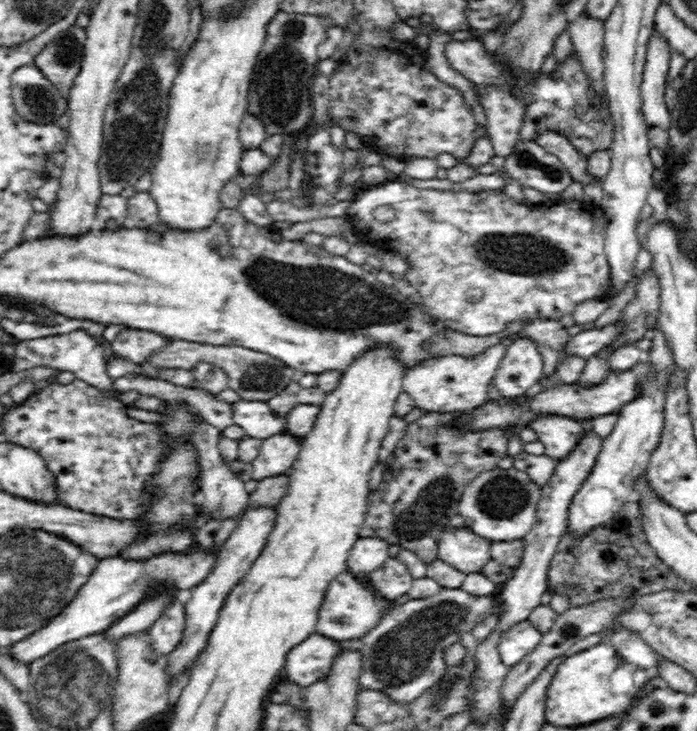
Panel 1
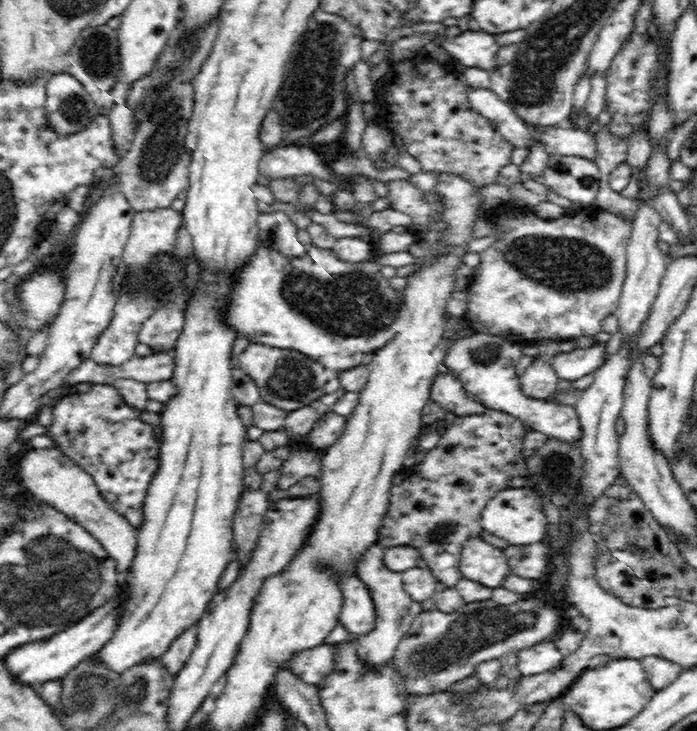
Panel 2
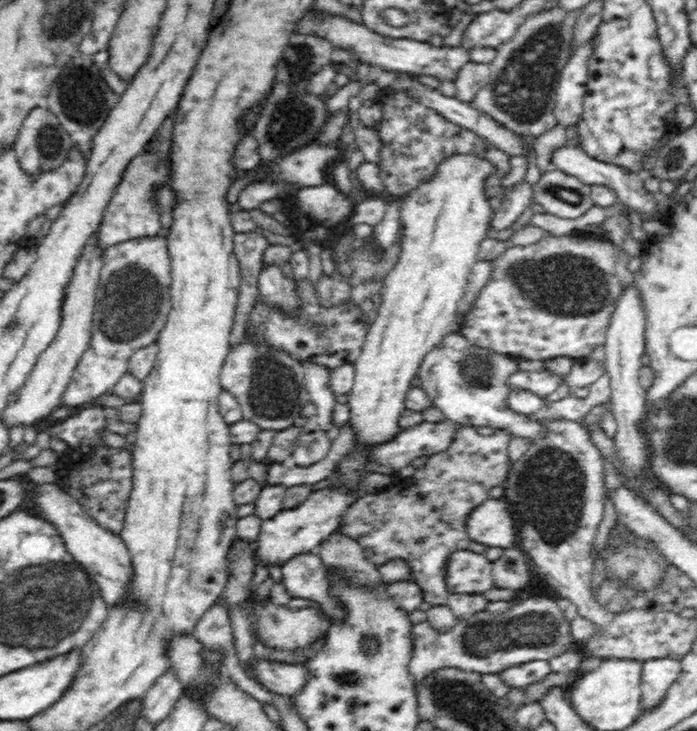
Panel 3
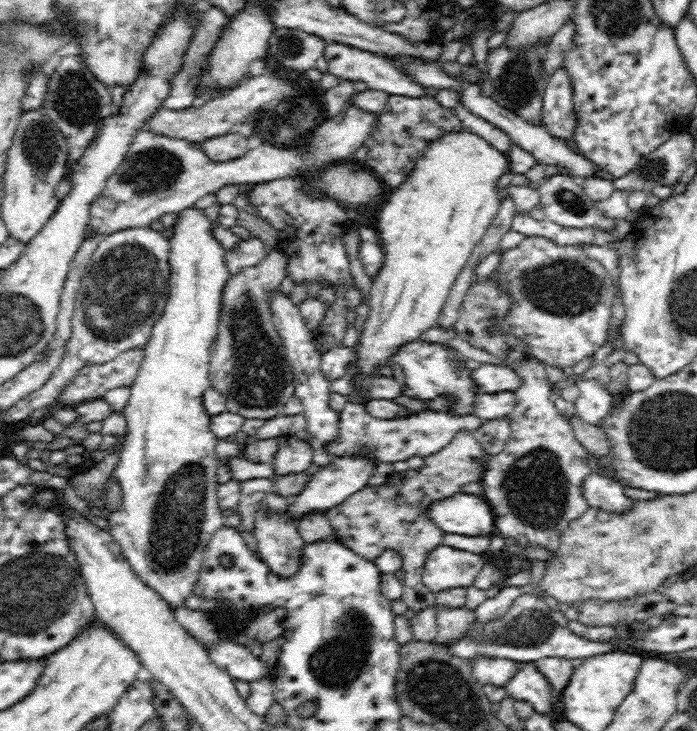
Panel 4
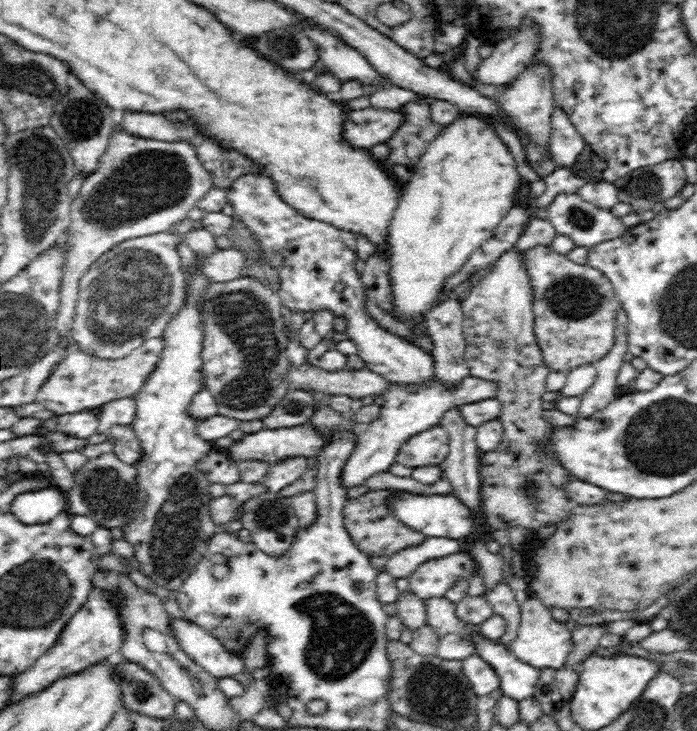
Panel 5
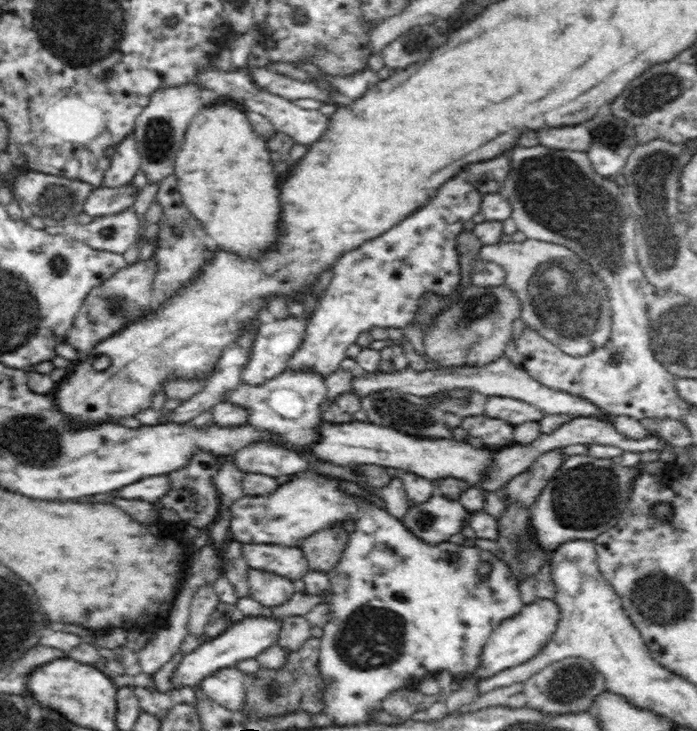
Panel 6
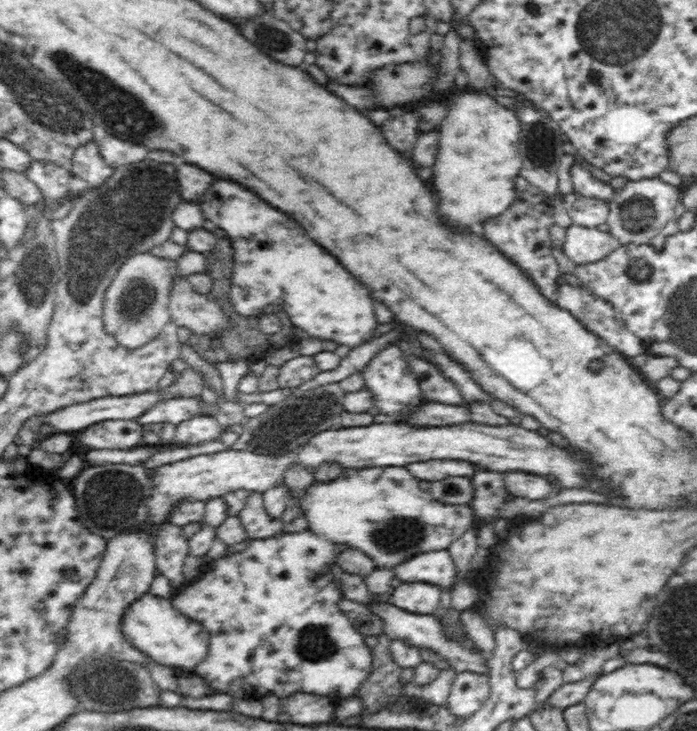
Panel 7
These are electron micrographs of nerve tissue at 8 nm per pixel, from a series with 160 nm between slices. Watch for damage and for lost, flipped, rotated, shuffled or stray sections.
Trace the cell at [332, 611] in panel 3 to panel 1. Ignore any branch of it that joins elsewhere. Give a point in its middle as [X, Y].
[349, 611]

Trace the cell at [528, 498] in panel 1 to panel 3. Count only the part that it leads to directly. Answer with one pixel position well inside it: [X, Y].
[492, 525]

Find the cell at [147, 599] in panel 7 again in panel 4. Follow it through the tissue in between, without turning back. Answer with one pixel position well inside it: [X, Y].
[235, 660]

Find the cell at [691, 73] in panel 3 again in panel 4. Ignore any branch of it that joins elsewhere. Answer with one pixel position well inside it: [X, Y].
[688, 36]

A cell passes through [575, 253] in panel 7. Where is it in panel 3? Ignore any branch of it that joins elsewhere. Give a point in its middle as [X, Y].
[559, 194]

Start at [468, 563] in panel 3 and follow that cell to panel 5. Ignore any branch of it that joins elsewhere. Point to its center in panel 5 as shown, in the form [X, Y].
[433, 579]

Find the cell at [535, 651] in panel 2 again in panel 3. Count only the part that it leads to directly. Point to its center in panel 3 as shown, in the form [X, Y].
[521, 677]

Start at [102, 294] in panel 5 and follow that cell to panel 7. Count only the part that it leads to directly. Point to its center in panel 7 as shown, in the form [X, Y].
[136, 307]

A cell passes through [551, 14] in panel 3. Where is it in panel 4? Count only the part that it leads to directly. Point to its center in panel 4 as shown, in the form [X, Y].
[518, 80]

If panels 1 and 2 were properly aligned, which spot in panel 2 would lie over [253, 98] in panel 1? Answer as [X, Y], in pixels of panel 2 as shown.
[280, 91]

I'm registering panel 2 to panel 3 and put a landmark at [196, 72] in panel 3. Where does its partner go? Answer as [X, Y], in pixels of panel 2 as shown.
[217, 50]

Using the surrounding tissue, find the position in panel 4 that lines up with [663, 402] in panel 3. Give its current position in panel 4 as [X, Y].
[651, 395]

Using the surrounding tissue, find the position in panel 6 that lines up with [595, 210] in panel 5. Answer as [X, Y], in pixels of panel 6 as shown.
[101, 210]

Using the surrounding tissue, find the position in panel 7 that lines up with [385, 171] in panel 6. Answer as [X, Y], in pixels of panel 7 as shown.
[311, 171]

